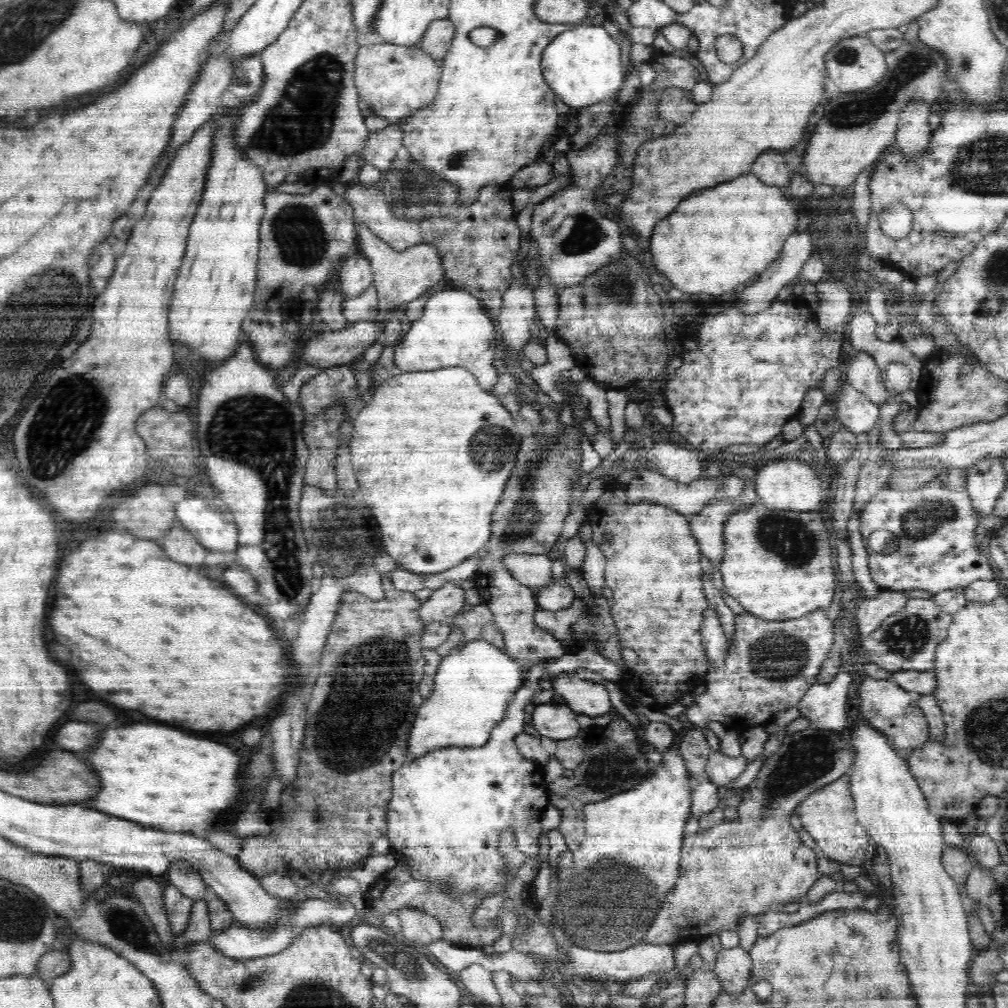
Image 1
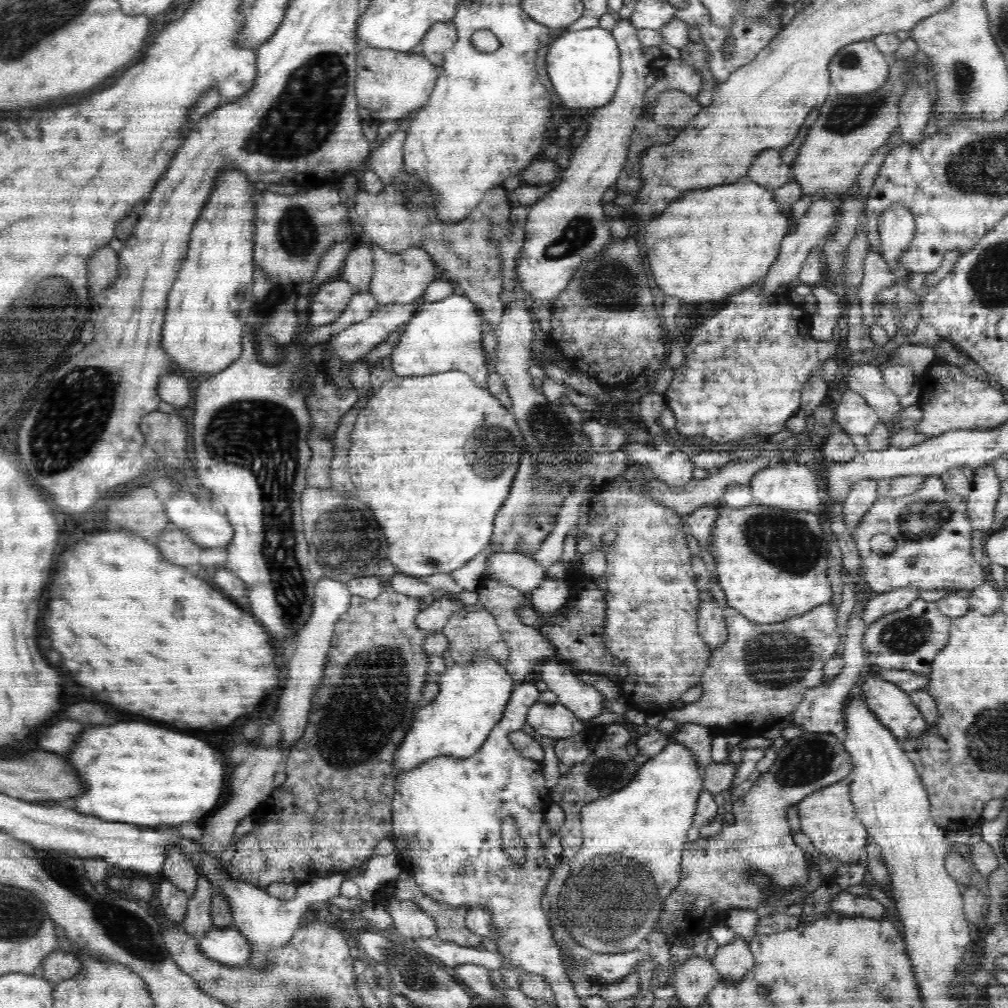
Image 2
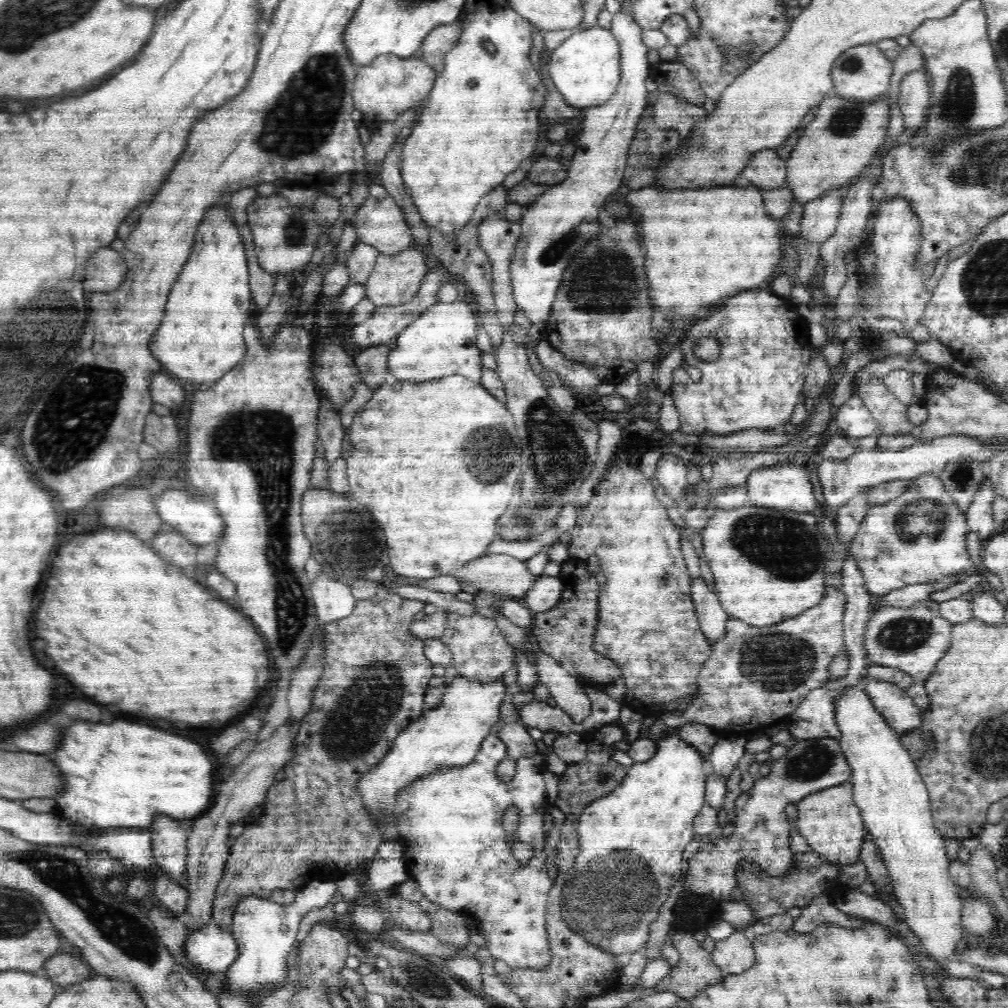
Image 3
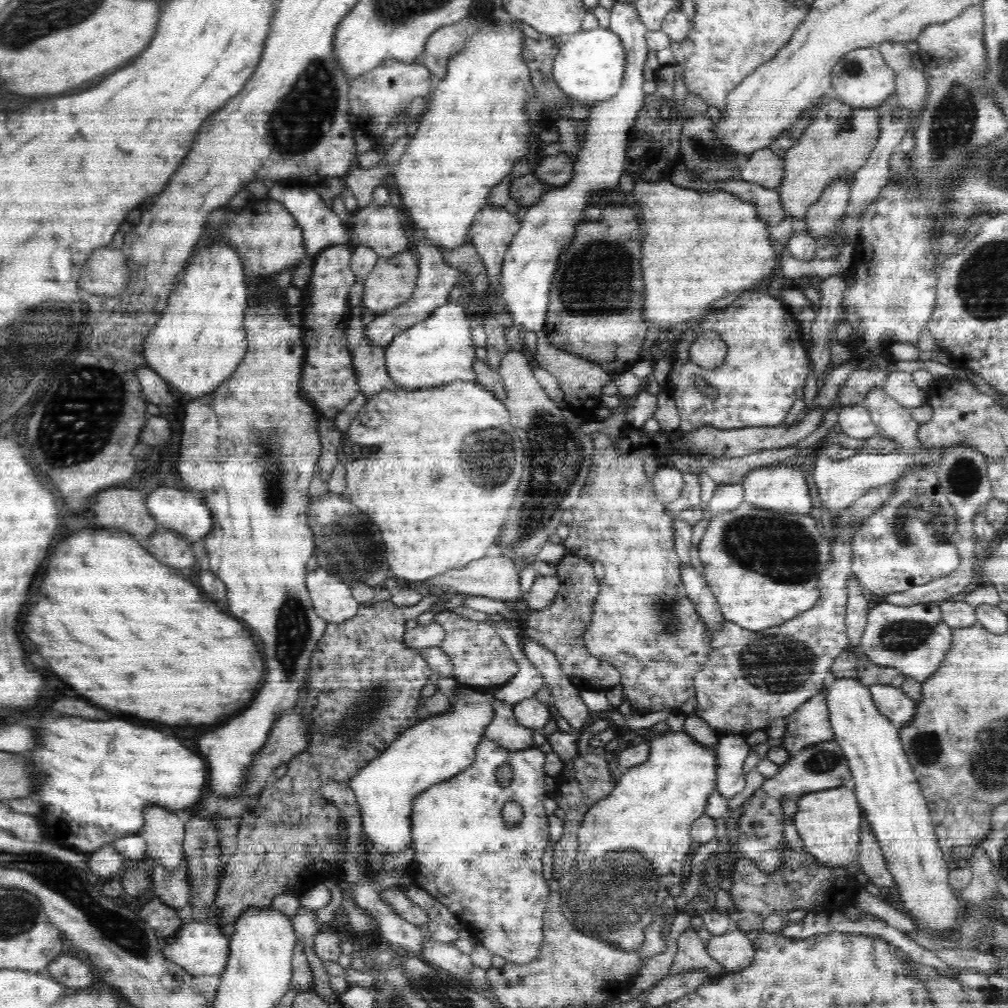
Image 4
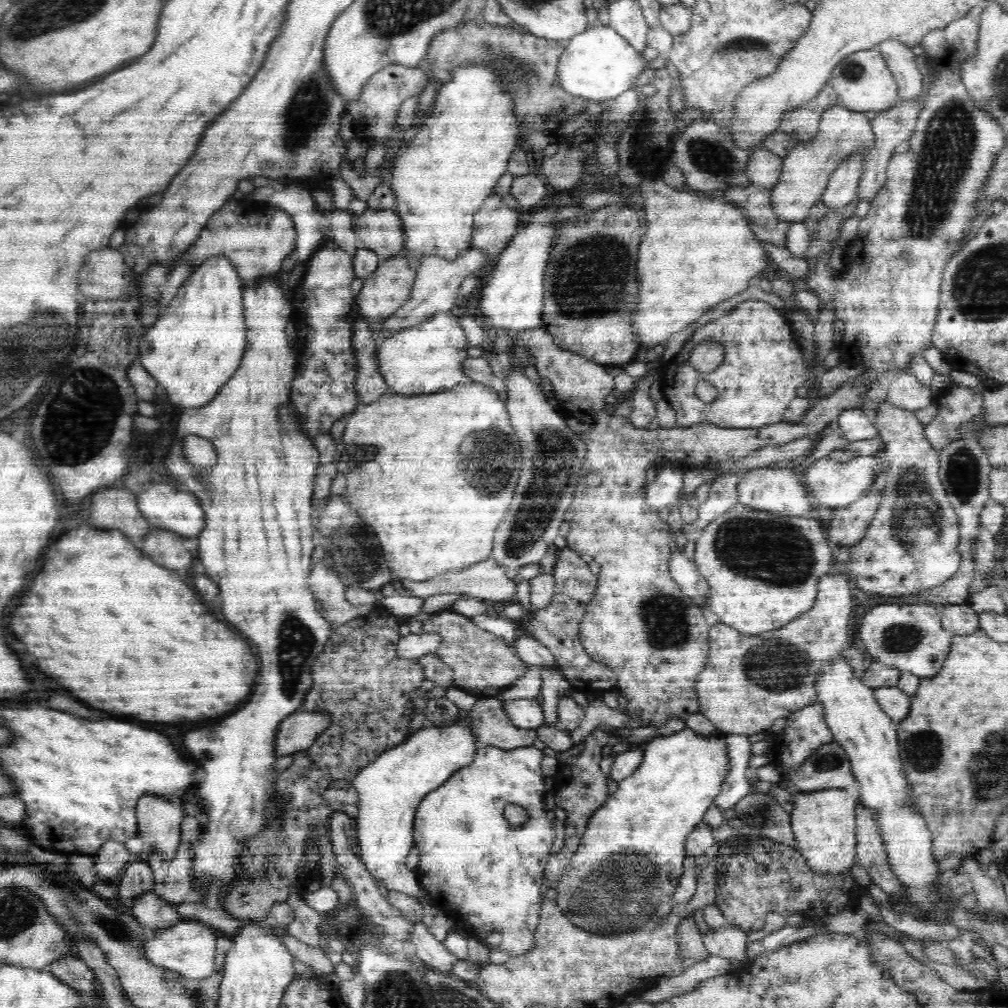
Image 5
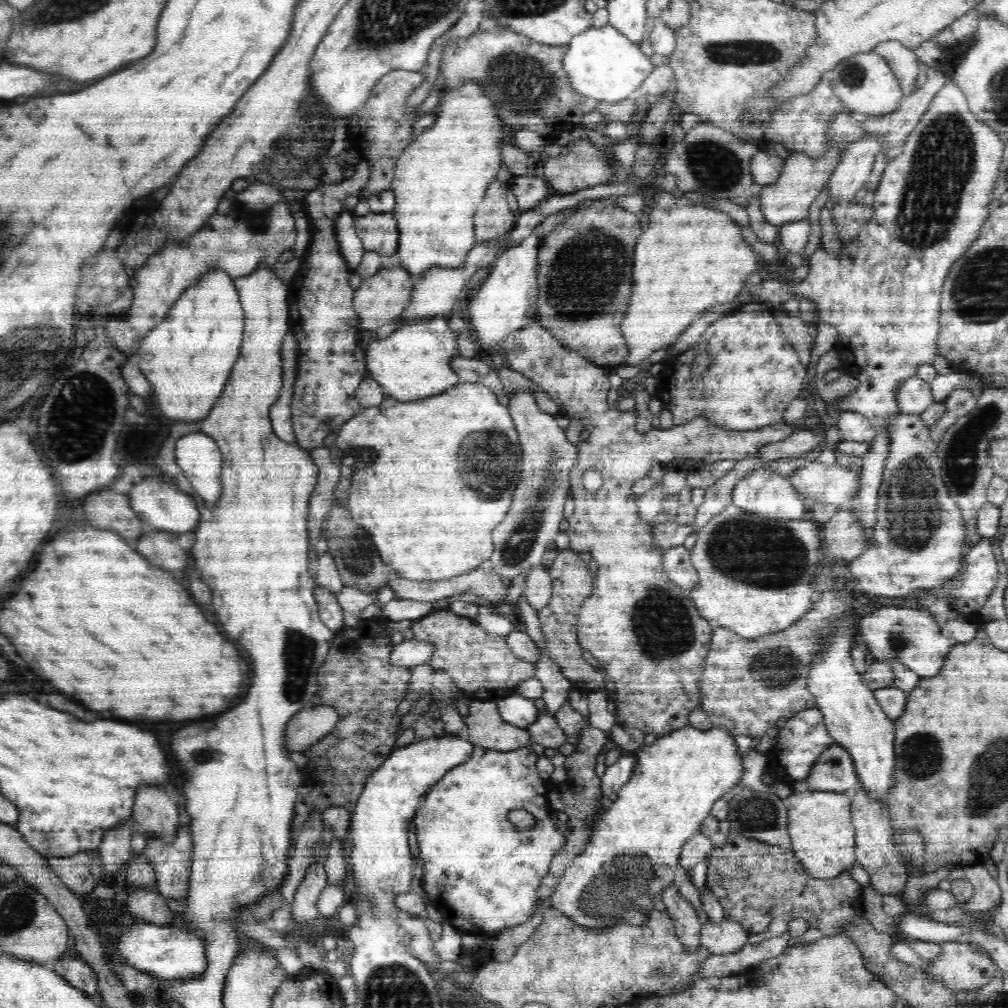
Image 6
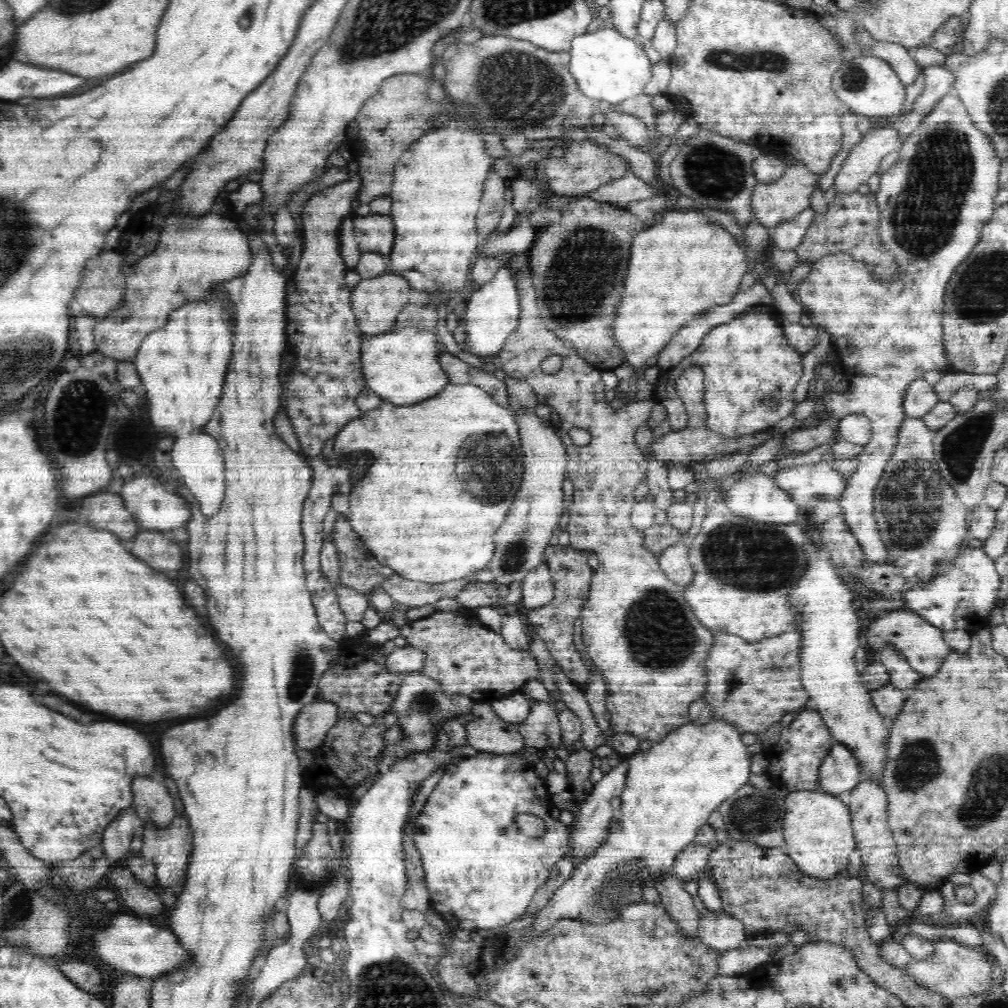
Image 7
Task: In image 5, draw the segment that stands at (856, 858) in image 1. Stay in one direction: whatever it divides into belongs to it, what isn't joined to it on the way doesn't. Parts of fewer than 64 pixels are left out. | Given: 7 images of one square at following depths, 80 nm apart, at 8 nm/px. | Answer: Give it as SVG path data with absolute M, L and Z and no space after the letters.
M829 789L811 793L797 793L794 810L790 812L792 833L798 846L796 850L806 859L810 871L815 874L836 874L850 871L856 862L856 798L852 798L845 789Z

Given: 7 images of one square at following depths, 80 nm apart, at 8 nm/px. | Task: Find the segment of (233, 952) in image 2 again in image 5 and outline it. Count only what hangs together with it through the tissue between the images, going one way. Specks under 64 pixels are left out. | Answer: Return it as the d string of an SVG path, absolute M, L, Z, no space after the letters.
M183 920L172 928L153 930L153 932L151 937L145 938L143 944L143 956L148 962L173 970L176 974L190 980L200 980L222 971L216 966L216 940L220 934L214 928L197 921Z

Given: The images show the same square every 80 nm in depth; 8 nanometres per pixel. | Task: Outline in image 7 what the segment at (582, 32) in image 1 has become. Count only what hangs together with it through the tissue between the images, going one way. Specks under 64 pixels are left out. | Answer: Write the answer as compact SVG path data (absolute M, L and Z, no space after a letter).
M606 24L600 29L572 38L568 69L580 91L590 98L618 104L641 95L651 77L652 62L640 43L626 38L613 26Z

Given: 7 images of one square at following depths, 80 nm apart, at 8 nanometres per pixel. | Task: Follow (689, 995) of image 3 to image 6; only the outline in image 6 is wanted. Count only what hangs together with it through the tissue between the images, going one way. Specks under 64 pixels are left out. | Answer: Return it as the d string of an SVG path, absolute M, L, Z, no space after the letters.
M675 885L662 889L661 899L666 906L665 911L672 919L680 942L688 947L688 951L699 949L701 946L700 932L702 924L694 906L678 891Z

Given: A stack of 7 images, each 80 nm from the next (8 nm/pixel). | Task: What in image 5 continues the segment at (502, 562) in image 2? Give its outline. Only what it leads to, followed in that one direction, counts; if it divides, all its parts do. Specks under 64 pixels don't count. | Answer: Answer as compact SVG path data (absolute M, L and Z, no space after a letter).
M491 556L465 569L450 570L423 582L414 582L408 579L397 579L397 581L404 592L423 599L430 598L430 596L434 596L434 594L450 593L457 594L461 597L468 596L503 604L513 601L517 592L514 581L506 575L506 570L499 566Z

